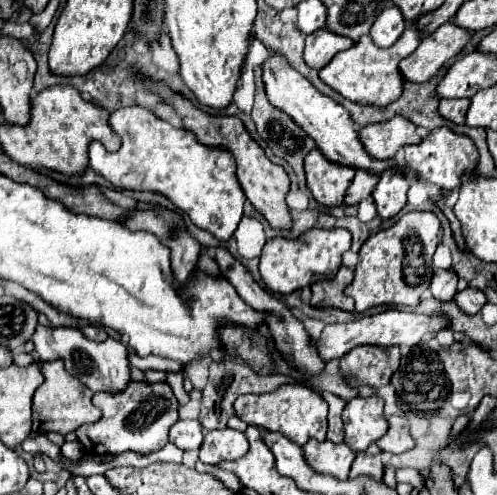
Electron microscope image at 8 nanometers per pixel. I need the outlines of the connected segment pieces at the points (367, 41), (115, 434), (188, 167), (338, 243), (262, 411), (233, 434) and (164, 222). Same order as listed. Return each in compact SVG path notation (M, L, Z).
M408 27L398 43L394 43L392 47L388 49L380 49L372 43L370 35L364 35L356 45L352 45L350 49L342 51L342 53L336 53L334 59L322 67L318 71L320 79L332 87L334 91L338 91L344 99L352 101L352 103L360 103L360 105L372 105L372 107L386 107L388 103L392 103L394 99L398 99L398 95L402 93L402 75L400 75L400 69L398 69L398 63L408 57L420 43L420 37L418 37L418 31L416 27Z
M130 383L122 395L94 393L94 403L102 407L102 419L76 429L86 455L118 455L124 451L152 453L168 443L168 429L178 421L178 401L168 383Z
M138 105L122 107L114 111L110 115L110 125L122 137L122 147L116 153L108 153L102 143L94 141L90 145L90 167L96 173L100 173L116 189L152 191L152 193L164 195L178 209L182 209L196 227L212 233L222 243L226 243L234 235L244 213L246 195L236 179L234 157L228 151L214 151L214 147L202 147L202 143L194 139L194 133L184 131L184 129L174 129L170 123L158 119L154 113Z
M310 229L298 239L272 239L264 245L260 257L260 277L272 293L290 295L298 289L310 287L316 281L330 279L340 269L342 253L350 249L352 235L346 229Z
M282 385L278 391L266 395L240 395L234 403L234 409L236 417L240 417L244 423L262 427L266 431L278 431L296 445L304 445L312 437L318 441L326 439L326 401L322 401L318 393L304 385Z
M216 429L204 435L200 445L200 461L206 465L216 465L228 459L240 459L248 451L246 435L234 429Z
M154 207L152 211L134 211L134 223L126 223L132 231L146 231L160 239L170 249L170 263L174 277L180 285L186 285L190 275L198 269L200 243L188 235L184 219L168 209Z

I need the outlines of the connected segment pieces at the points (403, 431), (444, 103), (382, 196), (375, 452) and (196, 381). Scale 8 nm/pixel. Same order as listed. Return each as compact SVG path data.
M392 415L388 417L388 433L376 441L376 445L382 449L382 451L390 451L390 453L404 453L404 451L410 451L416 443L414 439L410 437L410 423L406 417L400 417L400 415Z
M442 99L440 105L438 105L438 113L440 113L444 119L460 125L460 123L464 123L464 119L466 119L468 105L470 105L468 99Z
M386 171L386 175L380 175L380 181L372 197L376 203L378 215L382 219L394 217L406 205L408 187L410 187L410 181L402 179L402 175L390 175L390 171Z
M372 443L366 451L360 451L352 463L352 469L350 469L350 477L358 477L358 475L370 475L374 479L382 479L382 473L384 473L384 463L380 459L382 451Z
M208 359L188 363L184 371L182 371L182 375L184 378L189 378L192 381L194 389L203 391L208 381L209 365L210 361Z

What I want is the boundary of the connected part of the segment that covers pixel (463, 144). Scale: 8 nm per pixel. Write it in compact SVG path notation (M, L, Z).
M440 127L440 129L434 129L434 133L430 133L422 143L404 147L404 159L406 159L406 165L412 171L416 171L422 179L434 183L438 189L452 191L462 185L464 175L470 177L476 173L480 155L472 139L468 139L466 135L458 135L446 127Z

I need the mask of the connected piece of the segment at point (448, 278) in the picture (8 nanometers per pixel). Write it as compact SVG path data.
M436 269L430 281L430 291L440 301L452 301L456 295L456 283L458 277L454 275L452 269Z

